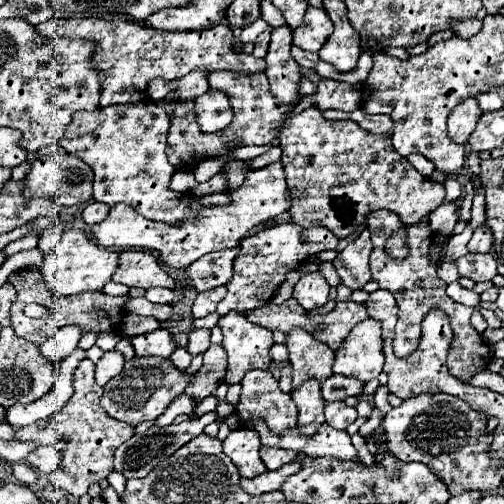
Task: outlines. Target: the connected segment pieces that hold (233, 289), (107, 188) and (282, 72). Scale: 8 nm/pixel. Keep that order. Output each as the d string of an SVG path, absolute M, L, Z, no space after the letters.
M282 223L270 229L262 229L254 235L248 235L240 241L240 253L234 259L234 277L228 281L228 295L218 303L216 313L226 315L230 311L252 311L266 305L276 289L284 283L286 273L302 265L306 259L316 257L320 251L336 249L338 237L332 235L326 227L300 227L298 223Z
M146 99L144 103L122 103L98 107L92 113L76 113L58 144L69 154L80 155L80 159L94 169L94 199L110 207L116 203L126 203L146 219L180 223L200 215L200 211L206 207L226 205L226 191L196 195L192 191L178 193L168 187L176 171L164 153L168 127L170 117L166 115L164 107Z
M288 27L272 29L268 55L264 59L268 63L266 75L270 81L270 93L274 95L276 103L292 103L300 99L302 73L298 63L290 55L290 47L292 47L292 29Z

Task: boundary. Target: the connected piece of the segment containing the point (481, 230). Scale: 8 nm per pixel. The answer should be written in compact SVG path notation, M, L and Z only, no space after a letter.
M478 227L468 243L468 251L470 253L488 253L492 241L494 241L494 237L492 237L490 227Z

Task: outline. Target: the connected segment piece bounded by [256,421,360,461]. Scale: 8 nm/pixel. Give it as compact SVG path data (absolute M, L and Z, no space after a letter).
M256 421L256 431L260 433L262 445L266 445L266 447L294 449L294 451L306 453L308 457L336 457L336 459L360 461L358 451L350 443L350 435L346 431L330 427L328 423L322 423L320 429L312 437L300 435L298 429L276 435L276 433L268 431L264 421Z

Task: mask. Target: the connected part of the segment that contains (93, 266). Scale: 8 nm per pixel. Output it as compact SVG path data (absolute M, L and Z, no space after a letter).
M66 229L62 233L62 239L56 245L56 249L44 259L44 267L40 271L44 275L47 287L54 295L76 295L76 293L84 293L84 291L100 291L110 281L116 267L118 267L118 253L116 251L110 251L106 247L92 243L90 237L80 229Z

